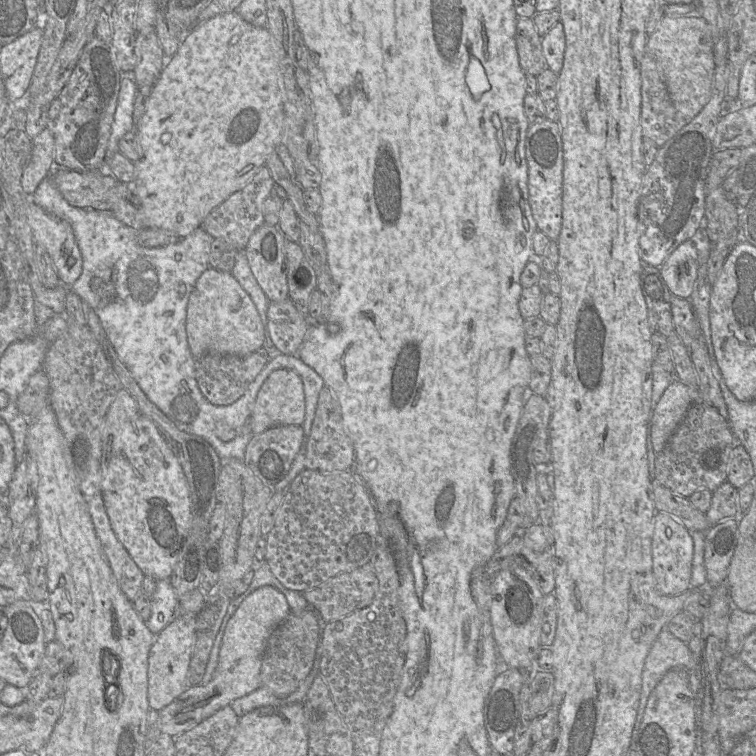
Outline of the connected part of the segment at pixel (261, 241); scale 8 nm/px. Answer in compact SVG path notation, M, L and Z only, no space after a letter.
M263 224L250 236L244 253L260 288L270 302L289 298L285 236L277 226Z

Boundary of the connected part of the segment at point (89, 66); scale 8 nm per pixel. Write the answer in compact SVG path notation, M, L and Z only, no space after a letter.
M94 36L85 45L66 85L52 101L47 128L54 137L54 166L74 171L99 171L105 167L120 91L120 70L111 44Z

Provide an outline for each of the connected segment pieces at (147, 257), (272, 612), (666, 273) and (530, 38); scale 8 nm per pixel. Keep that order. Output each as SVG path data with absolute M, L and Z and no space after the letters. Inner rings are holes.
M50 176L41 181L31 201L71 225L82 256L82 273L69 289L94 310L106 338L133 379L179 430L205 439L224 461L243 461L246 447L255 434L243 434L242 426L246 419L252 417L257 394L270 373L288 369L302 379L305 419L301 426L304 433L310 434L319 394L325 383L296 355L272 356L244 394L230 405L213 405L202 395L195 377L195 359L186 335L189 296L197 279L210 267L209 253L214 238L202 227L169 246L148 248L138 243L139 231L119 221L110 210L70 205ZM217 421L226 422L235 430L236 436L228 442L220 440L214 432Z
M270 585L261 586L241 603L230 618L222 639L214 676L207 684L190 686L160 712L160 729L177 737L192 729L219 709L262 686L262 658L274 629L291 614L286 597Z
M696 238L680 244L660 266L660 272L673 295L689 299L698 277Z
M518 17L515 39L520 66L525 75L538 76L547 64L542 50L542 37L532 18Z

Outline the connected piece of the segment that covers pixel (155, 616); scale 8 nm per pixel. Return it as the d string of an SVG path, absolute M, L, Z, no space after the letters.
M170 579L156 580L156 589L151 596L151 615L146 621L148 629L158 635L177 615L179 599L170 582Z

